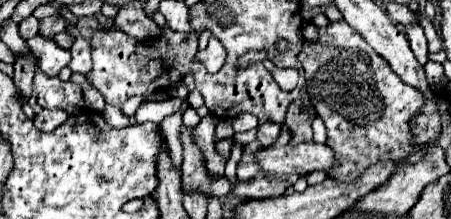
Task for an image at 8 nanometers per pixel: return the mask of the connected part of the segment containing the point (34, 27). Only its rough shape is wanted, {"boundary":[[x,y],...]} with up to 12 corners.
{"boundary":[[26,17],[19,23],[22,39],[30,39],[38,33],[38,19]]}

